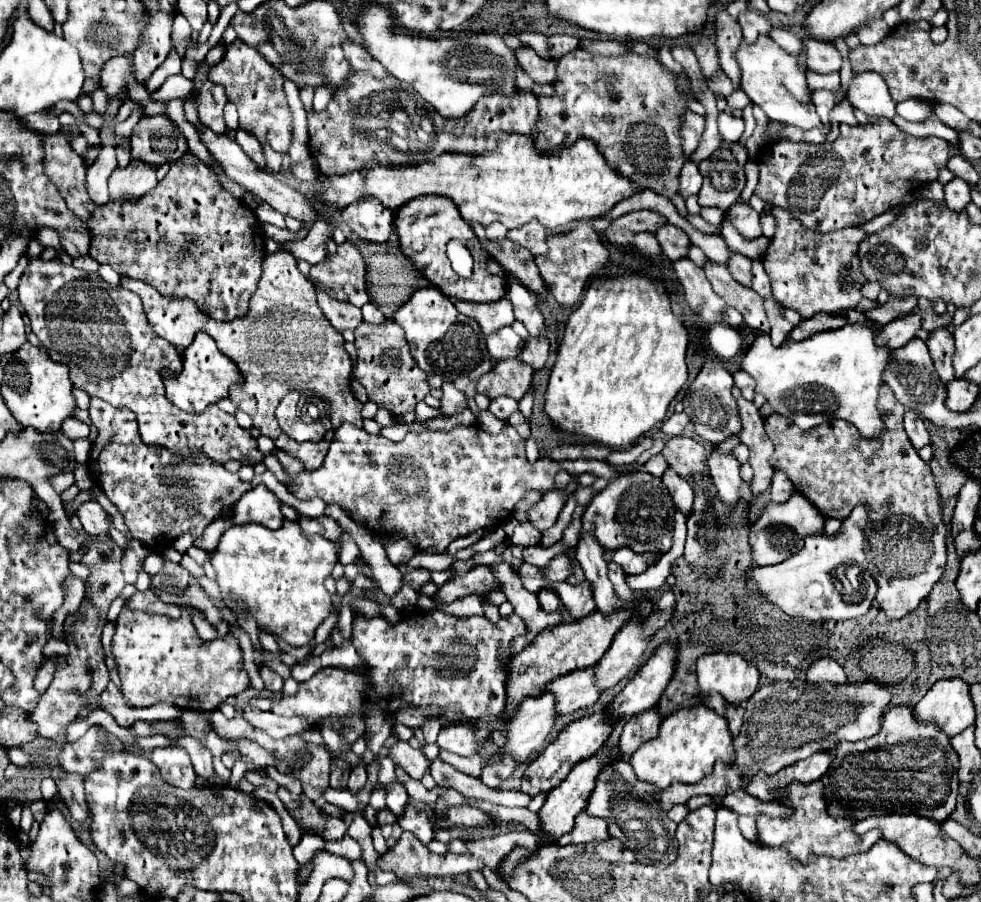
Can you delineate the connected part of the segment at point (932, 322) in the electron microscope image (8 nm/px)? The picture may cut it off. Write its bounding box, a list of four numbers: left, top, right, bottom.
[914,307,951,332]

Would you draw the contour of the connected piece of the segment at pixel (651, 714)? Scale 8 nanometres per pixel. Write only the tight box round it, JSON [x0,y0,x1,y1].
[619,708,661,756]

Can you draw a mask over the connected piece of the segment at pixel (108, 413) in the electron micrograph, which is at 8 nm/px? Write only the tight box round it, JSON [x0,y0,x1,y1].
[87,398,251,552]

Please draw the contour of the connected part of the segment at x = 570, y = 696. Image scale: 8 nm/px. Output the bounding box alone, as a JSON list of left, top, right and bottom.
[547,666,601,714]

